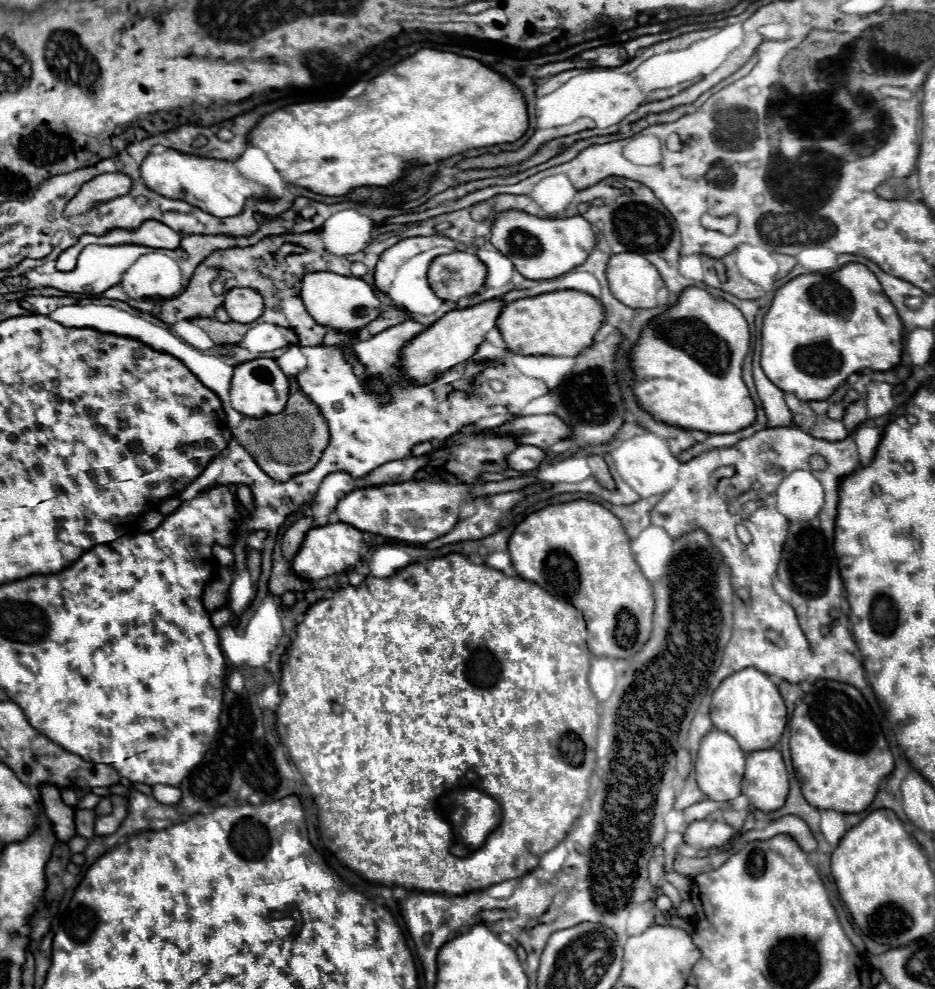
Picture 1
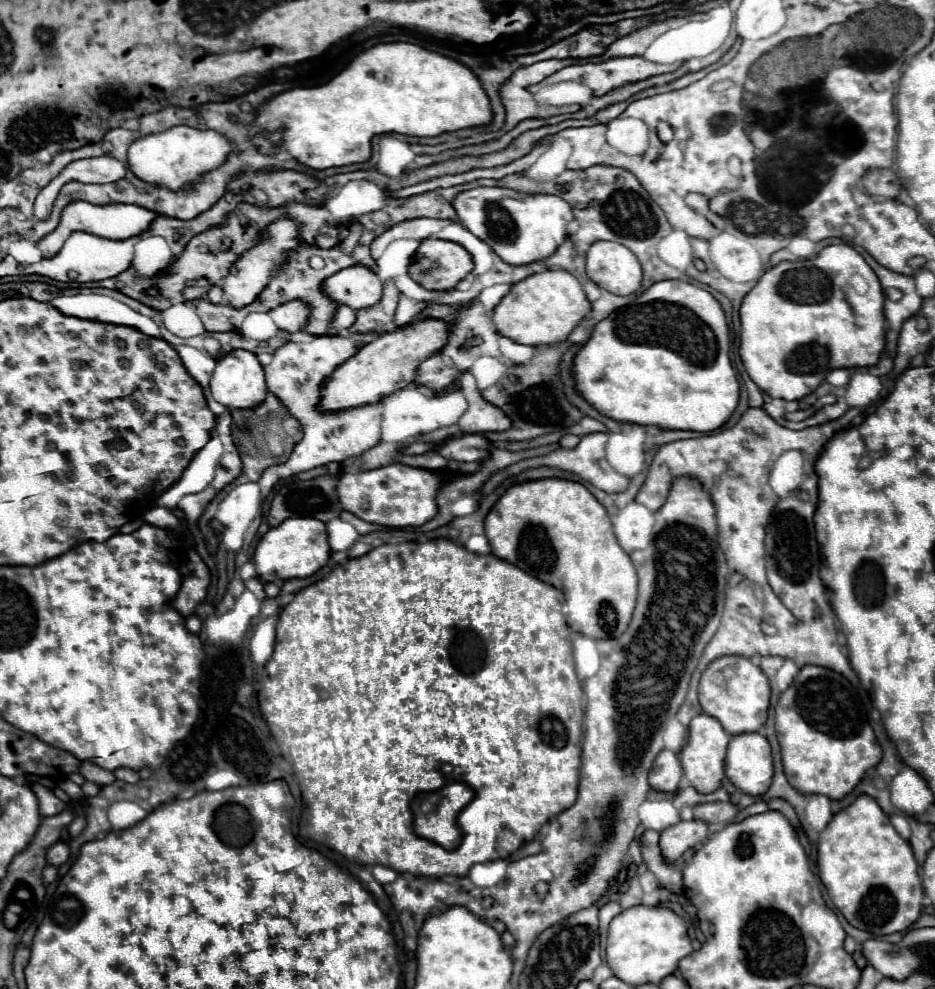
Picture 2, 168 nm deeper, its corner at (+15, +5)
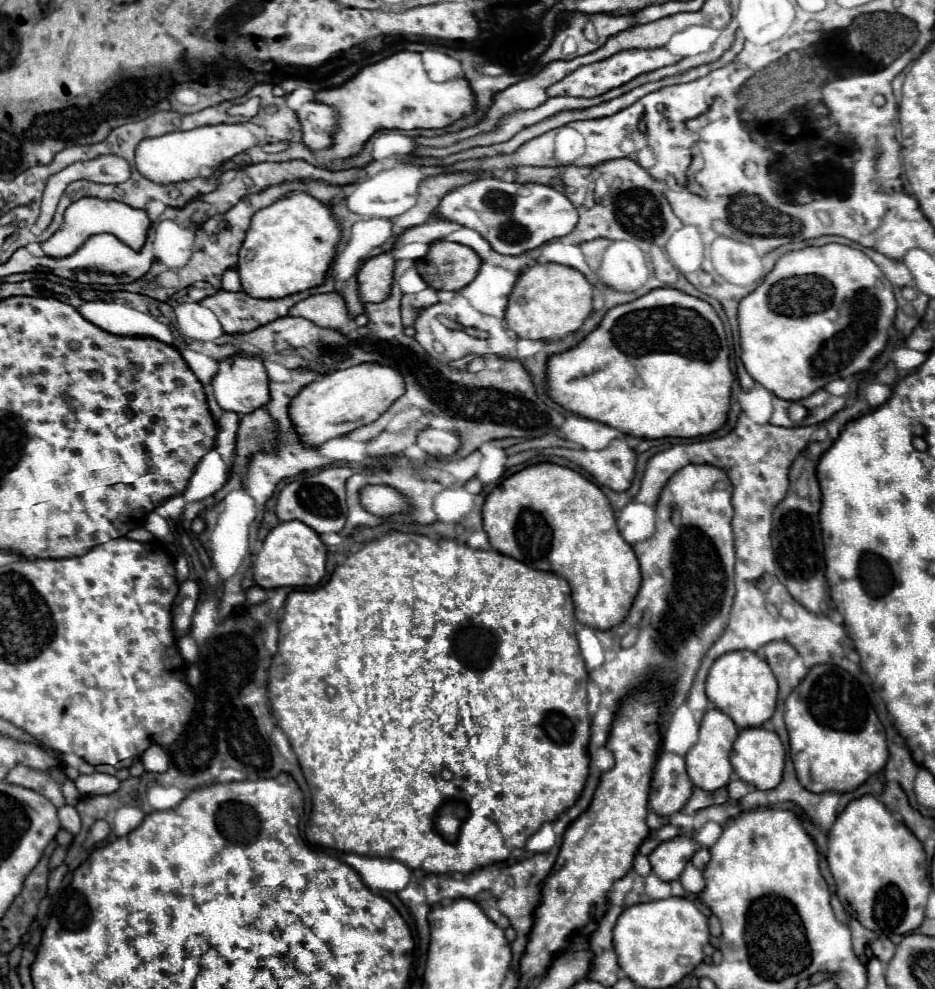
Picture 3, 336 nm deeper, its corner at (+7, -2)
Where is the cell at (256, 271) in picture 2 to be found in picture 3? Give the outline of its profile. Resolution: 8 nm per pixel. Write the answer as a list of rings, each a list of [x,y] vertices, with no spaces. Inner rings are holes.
[[[305,191],[283,195],[251,217],[251,225],[239,249],[237,265],[243,291],[257,299],[281,299],[319,287],[335,259],[339,241],[341,227],[329,205]]]

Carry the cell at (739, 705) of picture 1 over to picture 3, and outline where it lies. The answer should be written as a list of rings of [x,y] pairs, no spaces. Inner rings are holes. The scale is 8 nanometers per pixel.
[[[731,651],[729,655],[721,655],[711,665],[707,675],[707,697],[717,709],[725,711],[739,729],[761,727],[775,711],[777,681],[765,659],[757,657],[757,653]]]

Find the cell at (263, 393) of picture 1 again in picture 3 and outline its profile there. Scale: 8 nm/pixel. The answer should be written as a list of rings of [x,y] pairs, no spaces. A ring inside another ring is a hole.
[[[231,355],[227,359],[221,359],[217,375],[213,377],[211,385],[219,407],[225,411],[235,411],[239,415],[255,411],[257,407],[263,407],[269,401],[269,377],[263,361],[257,357]]]

